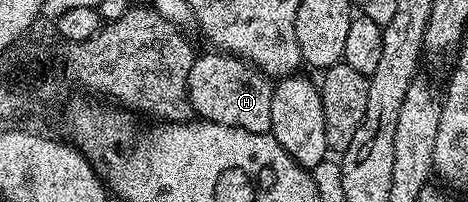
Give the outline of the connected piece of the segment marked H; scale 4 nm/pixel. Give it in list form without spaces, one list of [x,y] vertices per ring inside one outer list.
[[[228,53],[198,54],[193,61],[193,68],[187,81],[189,104],[193,106],[193,115],[206,123],[218,123],[235,129],[247,129],[247,133],[268,135],[271,129],[271,97],[274,80],[259,68],[244,59]]]

